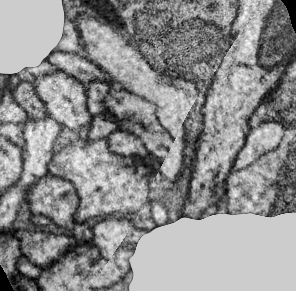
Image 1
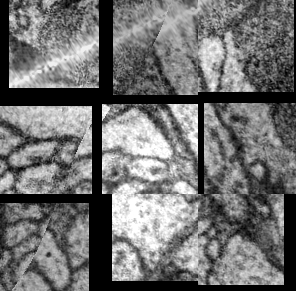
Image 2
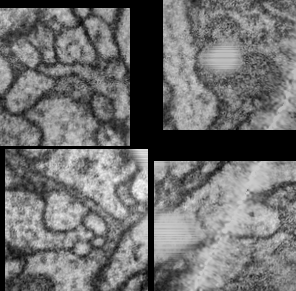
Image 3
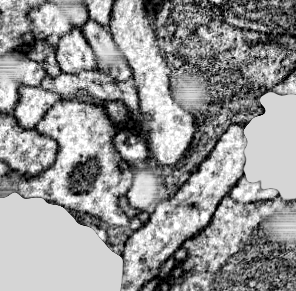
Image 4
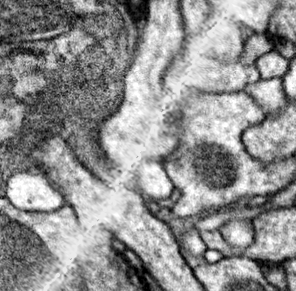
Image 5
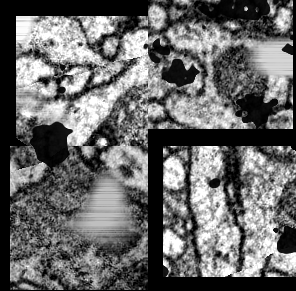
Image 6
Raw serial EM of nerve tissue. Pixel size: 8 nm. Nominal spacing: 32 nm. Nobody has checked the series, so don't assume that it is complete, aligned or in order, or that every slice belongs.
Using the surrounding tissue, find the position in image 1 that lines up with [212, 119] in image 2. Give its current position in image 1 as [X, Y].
[222, 172]

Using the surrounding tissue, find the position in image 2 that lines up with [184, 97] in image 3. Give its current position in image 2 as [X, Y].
[119, 143]

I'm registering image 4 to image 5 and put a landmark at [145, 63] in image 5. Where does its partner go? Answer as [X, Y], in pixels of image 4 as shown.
[146, 54]

